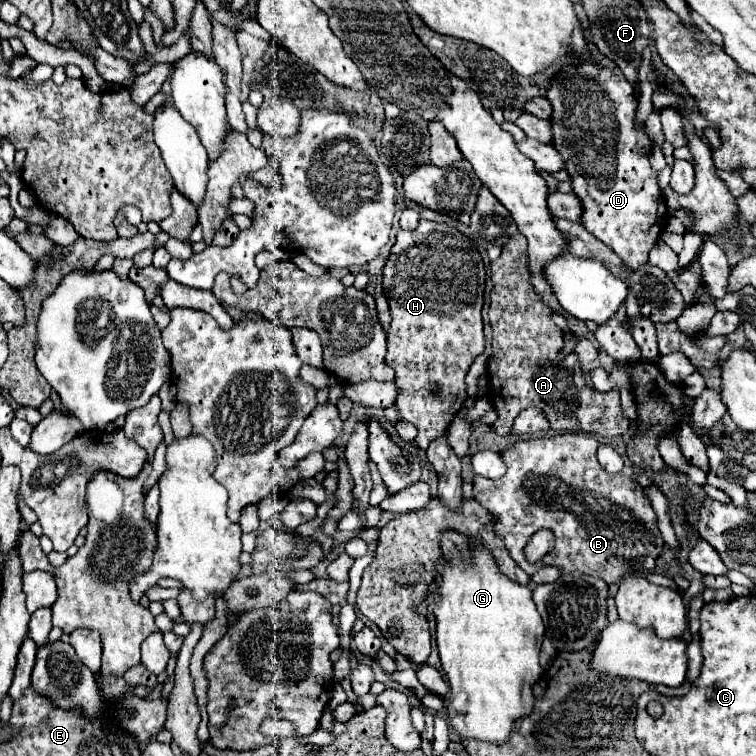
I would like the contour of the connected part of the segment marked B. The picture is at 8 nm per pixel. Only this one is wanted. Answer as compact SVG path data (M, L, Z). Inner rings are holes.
M557 434L543 436L531 440L519 440L501 452L501 458L507 466L503 478L475 478L475 500L493 516L495 534L505 542L505 548L517 560L517 564L533 576L545 566L557 568L561 574L587 574L605 580L607 584L615 584L627 574L649 574L655 570L655 560L663 552L663 538L657 528L657 516L643 494L643 486L623 474L609 474L597 462L597 446L599 442L593 436L583 434ZM549 528L555 532L555 548L541 562L527 562L523 548L527 540L539 530Z

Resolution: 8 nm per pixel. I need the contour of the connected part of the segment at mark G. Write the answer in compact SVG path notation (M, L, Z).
M473 540L471 548L473 562L449 560L443 566L443 580L433 598L433 614L437 618L437 646L443 672L449 680L449 698L445 704L447 722L453 726L453 732L459 738L503 744L509 740L517 720L529 716L535 706L533 686L543 672L539 664L539 650L545 628L531 598L531 590L503 576L491 554L481 546L481 540Z

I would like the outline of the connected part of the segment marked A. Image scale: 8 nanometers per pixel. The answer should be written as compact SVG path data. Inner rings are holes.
M515 234L501 250L501 256L491 262L491 280L493 280L493 292L491 292L491 308L489 308L489 320L493 328L493 354L489 358L487 374L491 376L491 382L487 386L487 396L493 400L495 410L499 414L493 428L497 434L505 436L511 434L515 416L529 408L541 408L545 412L545 418L549 420L553 430L577 430L595 434L601 438L615 438L627 432L629 420L621 412L619 404L619 392L597 392L587 386L583 368L575 354L569 354L563 358L559 352L563 348L563 334L561 328L557 328L551 322L551 308L541 300L541 296L535 292L531 284L531 272L529 272L529 256L527 256L527 238L523 234Z

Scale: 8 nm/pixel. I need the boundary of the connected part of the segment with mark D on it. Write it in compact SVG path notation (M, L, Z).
M595 64L565 66L553 80L547 92L547 100L553 104L553 146L567 160L567 172L571 174L573 192L583 204L581 224L601 242L605 242L629 268L639 268L647 262L649 250L657 244L659 234L667 222L667 204L657 186L657 172L649 164L651 140L643 128L635 128L637 98L633 96L631 82L615 70L597 70Z

